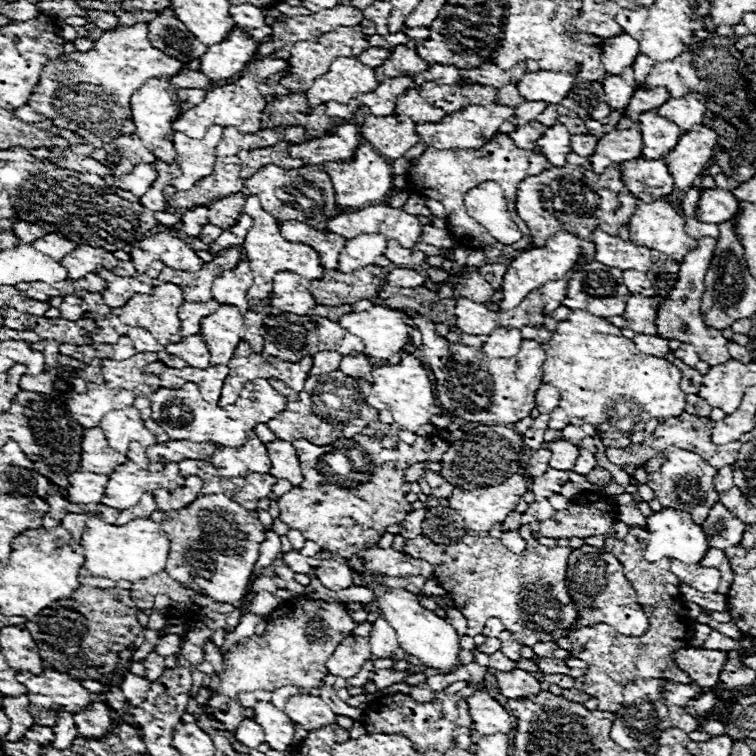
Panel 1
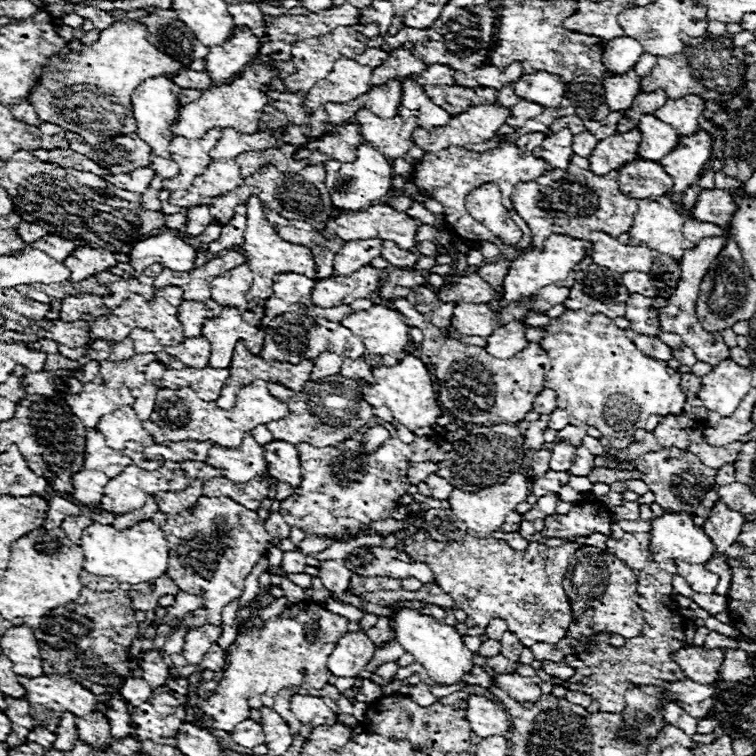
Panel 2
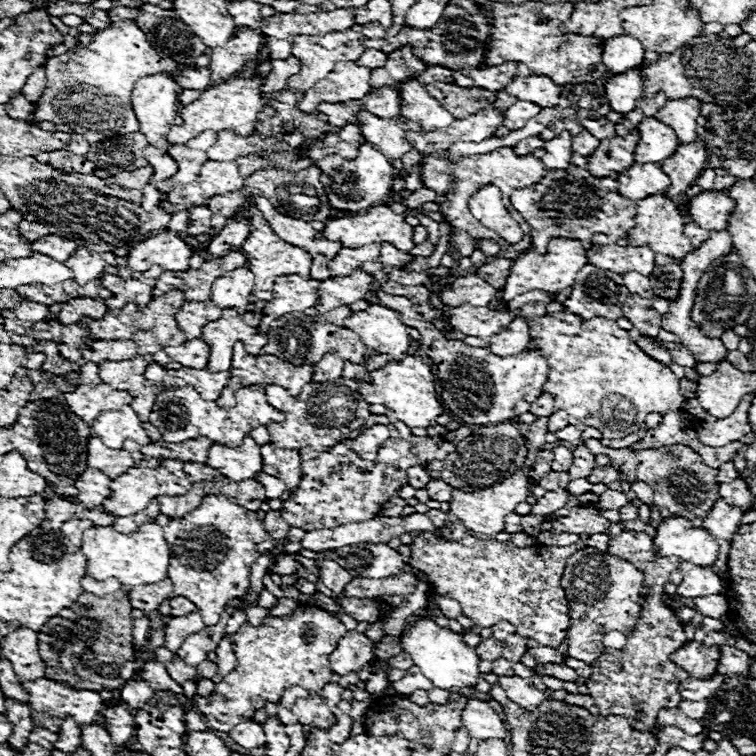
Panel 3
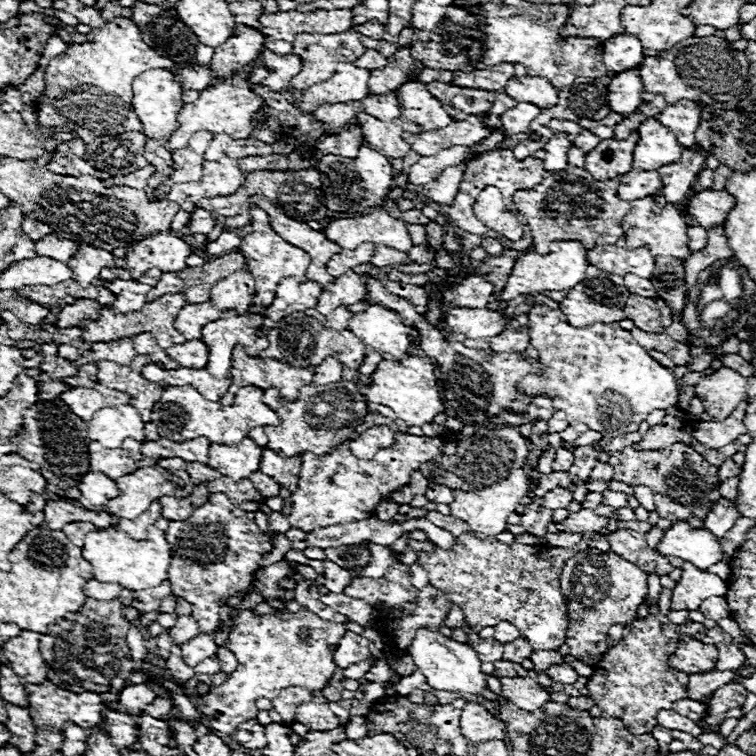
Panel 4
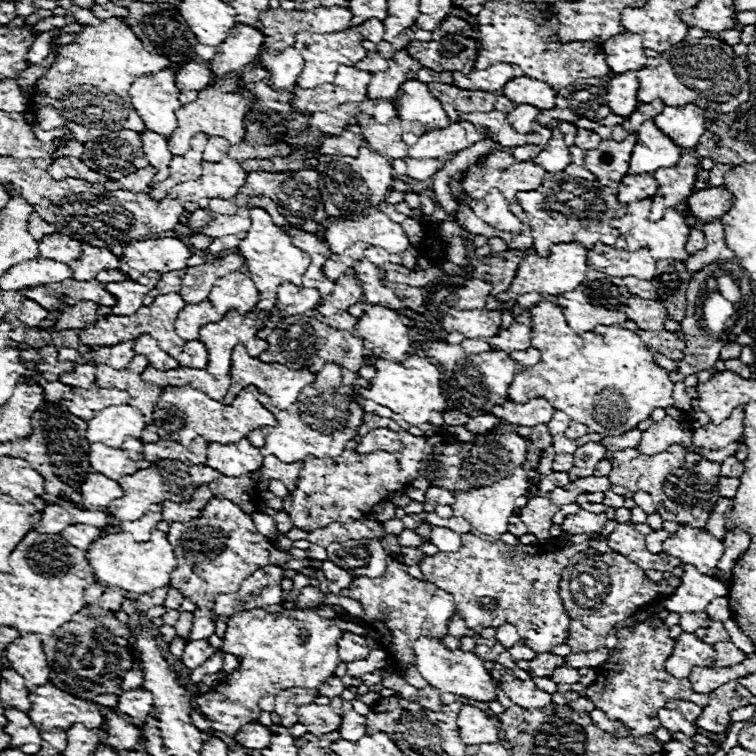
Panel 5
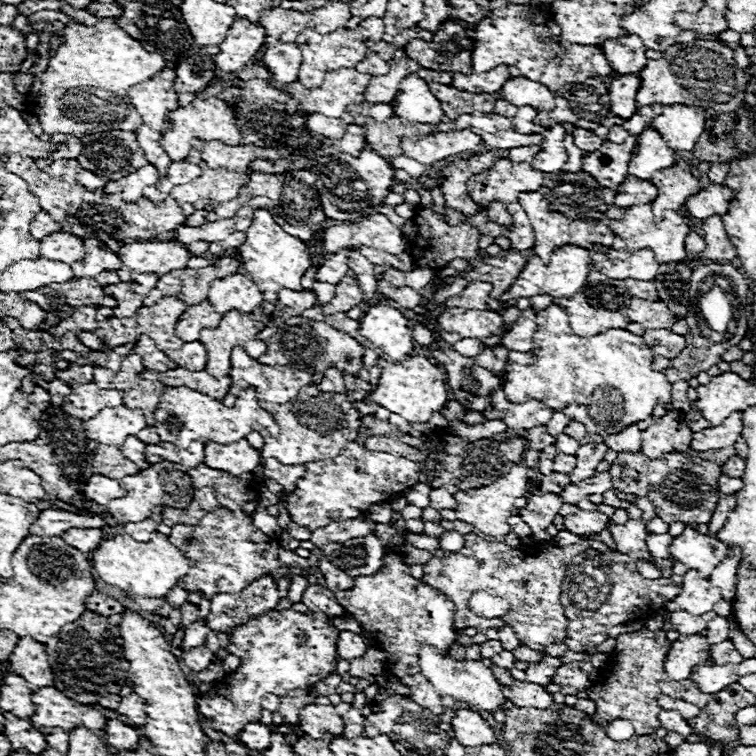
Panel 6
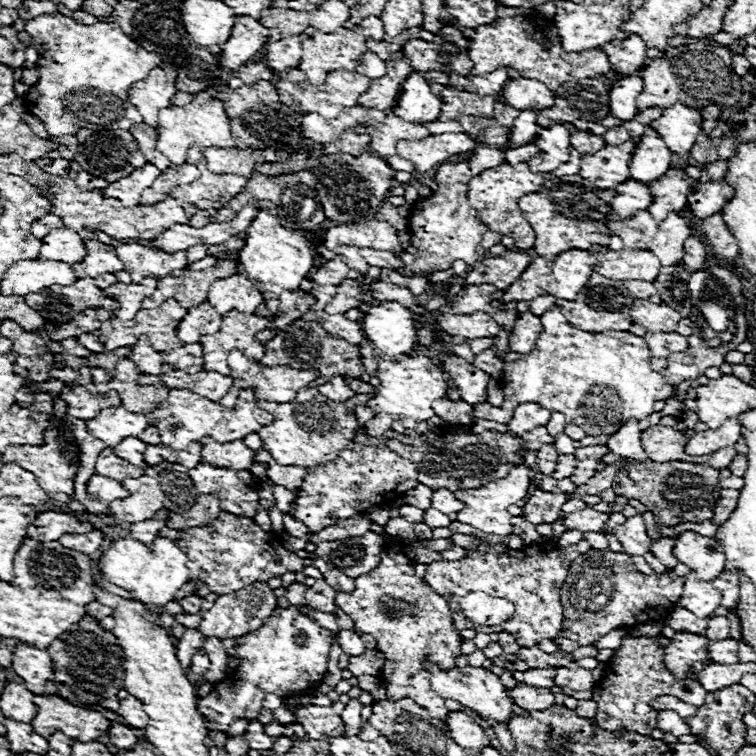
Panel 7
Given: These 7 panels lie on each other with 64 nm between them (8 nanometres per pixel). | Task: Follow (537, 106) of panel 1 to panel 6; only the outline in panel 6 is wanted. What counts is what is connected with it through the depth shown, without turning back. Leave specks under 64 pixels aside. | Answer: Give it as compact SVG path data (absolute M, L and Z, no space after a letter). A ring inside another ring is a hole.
M530 106L528 108L518 108L518 114L512 118L512 124L514 124L514 130L518 134L532 134L534 132L534 118L536 118L536 110L532 110Z

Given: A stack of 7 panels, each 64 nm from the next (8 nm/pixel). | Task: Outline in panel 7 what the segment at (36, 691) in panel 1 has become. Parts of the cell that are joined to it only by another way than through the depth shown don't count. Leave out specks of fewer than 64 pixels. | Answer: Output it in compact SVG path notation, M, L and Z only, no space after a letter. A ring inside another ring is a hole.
M58 694L34 696L34 704L38 706L38 714L32 720L32 728L46 740L60 730L68 738L90 742L106 736L110 730L110 720L100 712L74 706Z

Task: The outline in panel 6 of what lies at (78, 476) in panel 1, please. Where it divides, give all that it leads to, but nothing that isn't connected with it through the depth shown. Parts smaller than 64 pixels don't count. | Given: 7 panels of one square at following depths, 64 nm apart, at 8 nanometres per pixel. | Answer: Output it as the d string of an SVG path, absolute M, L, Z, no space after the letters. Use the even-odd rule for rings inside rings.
M90 476L90 480L84 486L84 496L88 500L94 500L100 506L106 506L114 498L126 496L126 490L118 484L118 480L110 480L106 476Z

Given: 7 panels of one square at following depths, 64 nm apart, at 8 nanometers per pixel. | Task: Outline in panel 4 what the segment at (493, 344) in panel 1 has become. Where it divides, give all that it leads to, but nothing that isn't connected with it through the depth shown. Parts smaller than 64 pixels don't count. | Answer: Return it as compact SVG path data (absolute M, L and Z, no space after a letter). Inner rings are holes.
M520 314L510 320L510 324L498 336L490 338L490 348L494 352L522 352L530 346L528 336L528 316Z

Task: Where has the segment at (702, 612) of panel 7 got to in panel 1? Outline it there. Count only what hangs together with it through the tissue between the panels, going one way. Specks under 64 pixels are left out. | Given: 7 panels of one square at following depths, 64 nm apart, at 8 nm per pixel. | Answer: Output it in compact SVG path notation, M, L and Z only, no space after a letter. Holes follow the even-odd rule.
M672 560L670 568L678 576L678 580L700 592L716 592L720 584L720 572L716 568L704 568L700 564L682 564L678 560Z

